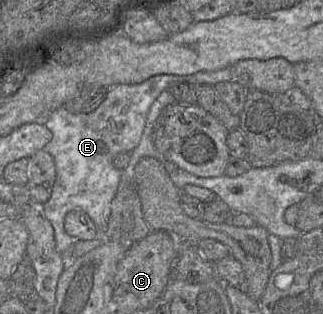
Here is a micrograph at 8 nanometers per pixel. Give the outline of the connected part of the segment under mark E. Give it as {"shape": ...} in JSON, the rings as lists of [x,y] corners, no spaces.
{"shape":[[[231,67],[216,71],[200,71],[191,75],[159,74],[142,83],[109,87],[105,100],[91,113],[71,113],[65,107],[55,110],[44,123],[52,132],[52,139],[43,149],[54,159],[56,180],[51,197],[43,204],[43,213],[54,229],[57,251],[62,253],[75,242],[64,228],[66,214],[75,209],[82,210],[90,216],[96,226],[96,239],[102,240],[102,227],[107,228],[111,202],[116,195],[123,172],[113,165],[113,159],[118,153],[131,152],[137,147],[148,111],[162,91],[175,82],[214,86],[219,82],[232,80]]]}

